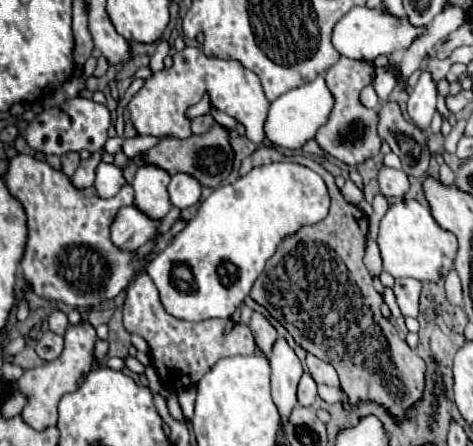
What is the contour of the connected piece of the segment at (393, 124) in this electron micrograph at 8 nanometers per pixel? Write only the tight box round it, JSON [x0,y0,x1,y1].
[378,102,430,176]

